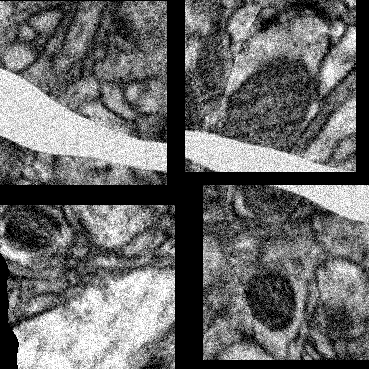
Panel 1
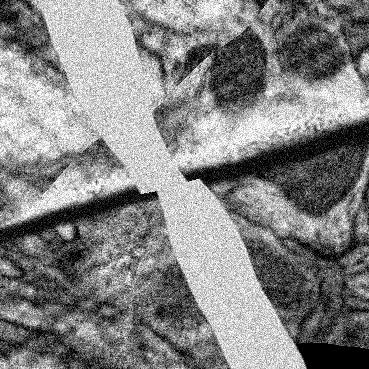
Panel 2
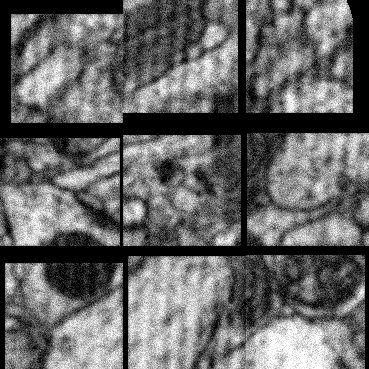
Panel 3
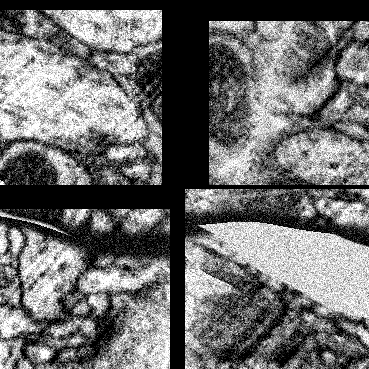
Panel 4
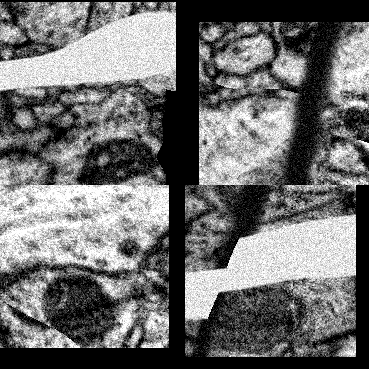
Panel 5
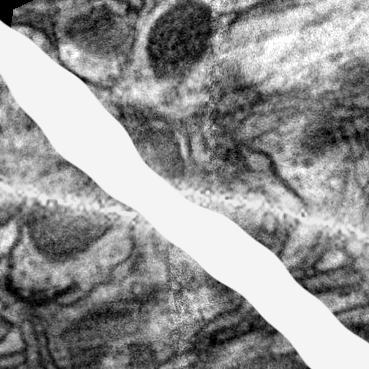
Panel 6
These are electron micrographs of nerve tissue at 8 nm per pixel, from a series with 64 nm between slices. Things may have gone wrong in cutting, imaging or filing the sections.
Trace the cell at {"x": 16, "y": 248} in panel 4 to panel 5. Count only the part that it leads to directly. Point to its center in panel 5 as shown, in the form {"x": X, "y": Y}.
{"x": 135, "y": 334}

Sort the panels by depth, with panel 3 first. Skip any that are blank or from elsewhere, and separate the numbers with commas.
3, 5, 4, 2, 6, 1

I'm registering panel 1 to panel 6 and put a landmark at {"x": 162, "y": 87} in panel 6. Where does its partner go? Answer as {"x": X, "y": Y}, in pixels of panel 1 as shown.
{"x": 275, "y": 253}

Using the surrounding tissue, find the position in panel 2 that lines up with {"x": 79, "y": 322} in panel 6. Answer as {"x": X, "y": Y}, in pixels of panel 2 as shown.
{"x": 288, "y": 268}

